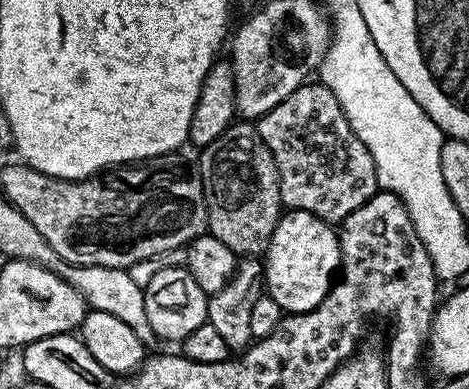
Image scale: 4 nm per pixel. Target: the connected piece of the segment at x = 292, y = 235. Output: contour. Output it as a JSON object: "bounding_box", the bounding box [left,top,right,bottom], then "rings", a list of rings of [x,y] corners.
{"bounding_box":[263,211,340,314],"rings":[[[289,211],[281,215],[278,226],[274,230],[271,240],[268,242],[266,257],[263,261],[264,282],[267,295],[278,302],[278,306],[284,308],[285,313],[295,314],[314,310],[326,298],[326,294],[332,288],[334,277],[340,270],[340,237],[337,229],[328,221],[318,218],[309,212]]]}

